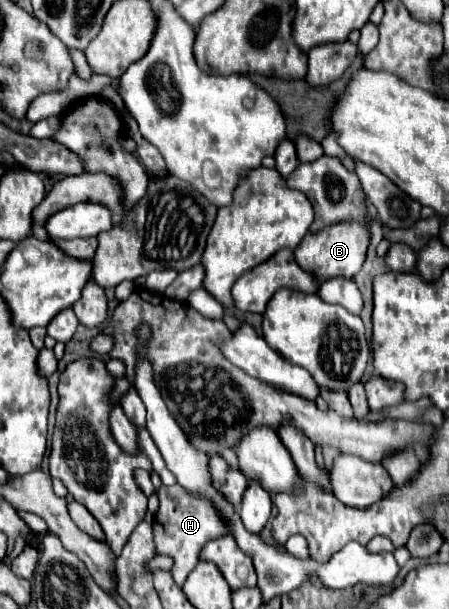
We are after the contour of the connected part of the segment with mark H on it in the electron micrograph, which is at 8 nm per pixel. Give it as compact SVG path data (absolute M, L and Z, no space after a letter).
M178 484L160 486L158 498L160 498L160 510L154 516L156 550L158 554L170 554L174 558L172 566L174 582L182 586L190 570L196 566L202 546L218 536L230 534L230 530L226 530L226 522L218 518L218 512L214 510L214 506L210 506L210 502L206 502L206 498L194 498L194 494L186 494L186 490L182 490L182 486Z

